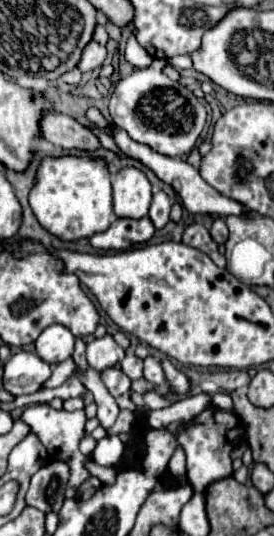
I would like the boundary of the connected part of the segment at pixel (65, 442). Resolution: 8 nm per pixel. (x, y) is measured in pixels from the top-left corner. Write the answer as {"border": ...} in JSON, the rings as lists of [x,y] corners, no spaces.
{"border":[[[35,404],[35,406],[25,408],[25,412],[21,414],[21,420],[43,442],[43,446],[47,448],[51,460],[67,462],[67,466],[71,466],[71,474],[69,474],[69,480],[67,480],[67,498],[73,498],[77,494],[79,486],[87,478],[91,478],[91,472],[85,468],[89,456],[81,454],[81,450],[79,450],[79,442],[85,438],[85,422],[87,422],[85,412],[83,410],[75,410],[75,412],[53,410],[49,404]]]}

